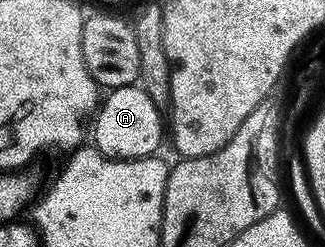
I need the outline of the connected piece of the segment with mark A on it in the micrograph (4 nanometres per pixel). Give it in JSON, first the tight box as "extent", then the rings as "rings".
{"extent":[94,85,165,159],"rings":[[[139,85],[110,90],[98,106],[94,121],[94,146],[102,154],[113,159],[135,159],[154,156],[158,151],[161,139],[165,137],[165,125],[161,123],[160,108],[157,108],[151,97]]]}

